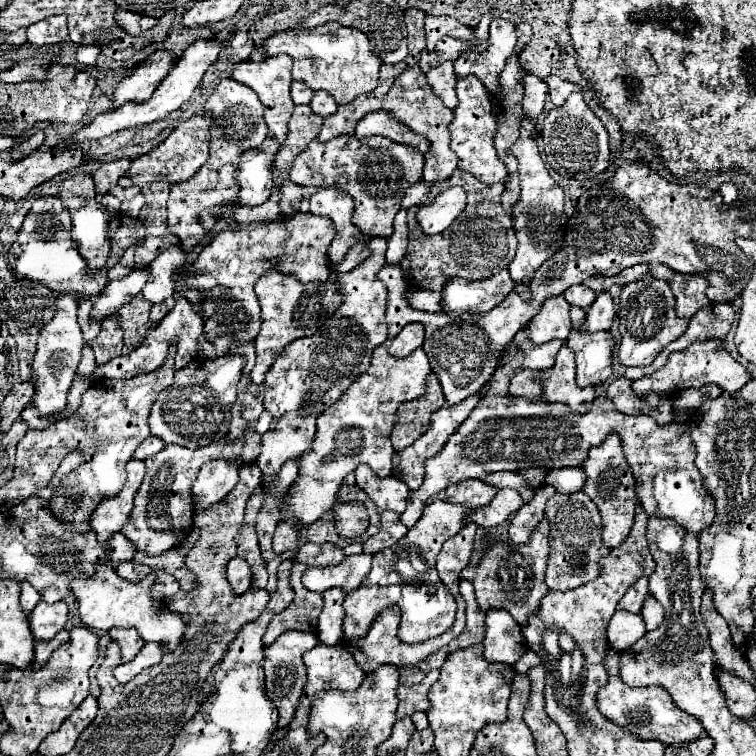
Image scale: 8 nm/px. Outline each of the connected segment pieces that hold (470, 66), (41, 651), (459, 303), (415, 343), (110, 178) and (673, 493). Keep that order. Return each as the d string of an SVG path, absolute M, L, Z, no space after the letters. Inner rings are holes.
M493 18L489 48L483 54L463 52L455 60L455 74L459 78L475 74L489 92L493 92L493 94L501 92L497 78L503 72L505 60L511 56L511 52L515 48L515 40L517 40L515 24L505 18Z
M61 630L51 642L35 640L33 668L38 669L45 665L53 651L57 650L61 644L65 644L67 640L70 640L70 635L66 630Z
M507 270L477 282L451 278L441 290L441 310L451 318L461 316L463 312L485 314L505 300L505 296L513 290L513 284L515 282Z
M411 322L407 324L399 334L397 338L393 338L387 348L389 348L389 354L395 356L395 358L405 358L409 356L415 348L419 348L423 344L423 334L425 334L425 326L419 324L419 322Z
M115 160L115 162L109 162L109 164L103 164L95 174L93 174L93 180L95 180L95 190L97 190L97 198L101 200L115 184L121 176L125 176L125 172L129 172L129 160Z
M525 330L517 332L517 336L505 346L501 352L499 366L489 382L489 388L471 412L471 416L459 426L459 430L447 440L441 452L425 462L425 482L419 490L413 490L407 500L407 510L401 514L401 522L413 526L431 496L439 490L445 490L449 484L461 482L465 478L483 480L487 472L497 470L519 470L529 466L551 466L567 468L581 466L589 448L599 446L609 434L617 434L621 438L621 448L625 452L625 460L635 476L635 492L645 508L647 516L673 518L687 532L699 534L707 524L715 518L715 502L707 488L703 486L703 476L695 466L695 444L691 440L689 424L659 426L653 418L627 416L617 412L609 398L595 398L591 410L587 414L579 414L569 410L565 404L547 404L543 400L513 400L509 396L509 378L513 372L521 368L550 368L561 348L561 340L551 340L547 344L535 346L531 344ZM517 344L521 344L521 352L517 352Z

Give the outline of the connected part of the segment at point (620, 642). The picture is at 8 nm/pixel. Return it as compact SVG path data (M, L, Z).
M617 610L607 626L609 646L613 650L623 652L625 648L631 648L641 636L645 636L645 632L647 630L645 630L645 622L643 622L641 614Z

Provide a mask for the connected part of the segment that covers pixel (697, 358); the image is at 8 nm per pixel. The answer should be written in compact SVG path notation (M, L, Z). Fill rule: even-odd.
M703 340L703 342L693 342L689 348L671 354L667 364L657 374L651 374L647 378L637 380L633 384L633 388L635 388L637 394L645 394L645 392L679 392L679 390L687 390L687 388L701 388L705 384L715 382L727 394L733 394L741 386L745 386L747 380L749 380L747 370L735 358L731 358L731 354L727 350L719 350L717 340Z

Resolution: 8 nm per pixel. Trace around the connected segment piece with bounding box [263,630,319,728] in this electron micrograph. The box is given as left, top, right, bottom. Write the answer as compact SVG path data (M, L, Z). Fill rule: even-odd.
M283 632L271 646L263 648L263 660L265 660L265 688L267 696L273 700L273 704L279 710L279 728L285 728L295 714L297 700L305 686L305 664L303 664L303 652L315 648L319 644L317 636L313 632Z

